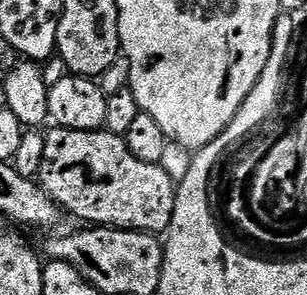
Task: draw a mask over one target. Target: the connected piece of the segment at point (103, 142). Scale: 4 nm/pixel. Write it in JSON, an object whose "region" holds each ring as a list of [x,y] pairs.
{"region":[[[54,126],[53,132],[45,135],[45,160],[41,166],[41,174],[39,176],[39,185],[47,194],[61,206],[62,212],[74,215],[77,219],[86,219],[86,224],[100,225],[103,227],[115,227],[122,231],[148,231],[150,233],[168,232],[171,225],[171,217],[173,216],[173,206],[175,205],[175,197],[177,196],[177,188],[175,183],[168,176],[159,163],[148,163],[147,161],[139,161],[139,157],[135,157],[135,153],[131,153],[131,149],[127,149],[124,138],[120,135],[112,135],[110,131],[104,129],[99,131],[72,131],[66,127]]]}

